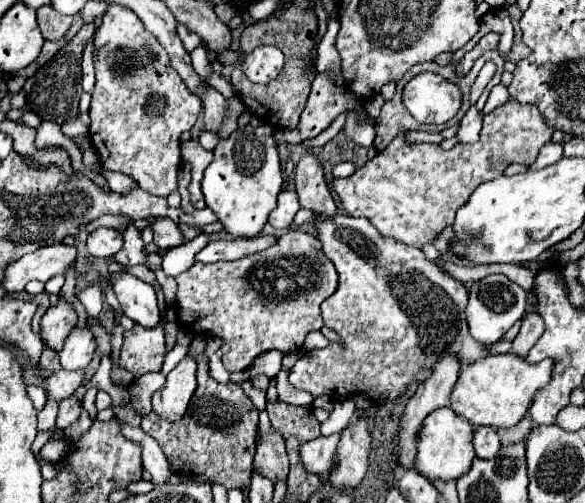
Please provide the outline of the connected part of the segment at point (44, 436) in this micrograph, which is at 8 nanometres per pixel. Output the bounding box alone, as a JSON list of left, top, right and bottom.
[31,427,57,457]

